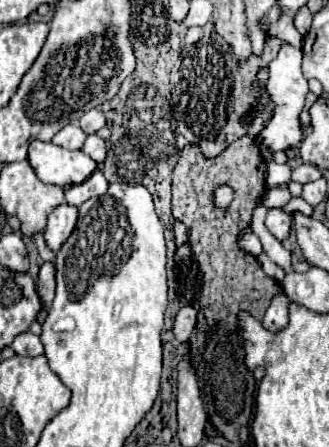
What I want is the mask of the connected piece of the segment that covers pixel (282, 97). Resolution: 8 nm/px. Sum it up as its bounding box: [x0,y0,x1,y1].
[261,44,309,152]

